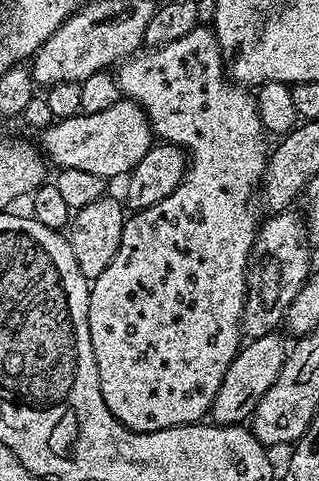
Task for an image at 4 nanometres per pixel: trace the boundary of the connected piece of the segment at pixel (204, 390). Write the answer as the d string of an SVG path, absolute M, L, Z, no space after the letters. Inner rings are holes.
M198 27L191 31L187 31L187 35L183 35L183 39L175 39L175 43L158 45L150 48L148 51L138 52L136 55L128 58L128 60L120 66L120 69L121 73L118 72L116 74L116 79L117 86L121 88L122 94L124 94L128 100L136 101L137 104L141 106L141 110L147 115L149 126L153 128L154 134L156 134L162 142L175 145L178 149L184 149L187 154L185 179L179 183L179 187L175 187L175 191L170 197L167 199L159 199L159 203L155 203L151 207L134 212L132 216L126 220L125 226L123 227L123 239L119 239L119 251L115 251L115 259L111 259L111 263L107 266L107 271L103 271L103 275L92 278L89 291L89 330L91 331L91 347L95 351L95 367L99 371L99 387L103 391L103 403L107 403L107 407L113 412L113 416L119 418L128 429L134 429L137 433L150 433L156 429L169 429L172 425L192 425L200 422L202 418L204 418L201 416L203 416L204 413L206 416L206 414L212 410L213 400L219 391L219 383L223 383L223 375L227 375L227 367L231 367L235 355L241 350L243 344L241 316L243 315L243 307L245 306L245 288L247 287L247 275L249 273L249 256L251 255L251 247L257 238L257 227L259 224L259 217L256 217L256 215L249 210L249 204L251 204L252 201L254 204L255 194L258 192L261 179L265 175L265 162L267 160L267 145L265 149L265 140L267 140L267 134L259 119L256 96L254 96L246 86L231 83L230 78L227 76L225 64L221 58L221 48L217 42L217 34L213 32L212 28Z

